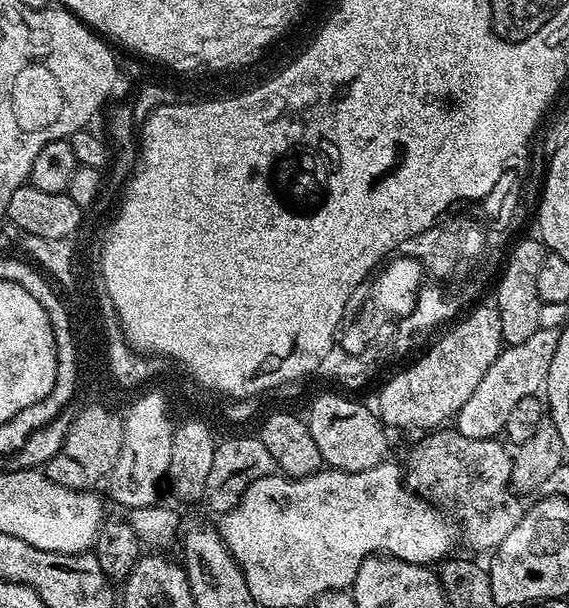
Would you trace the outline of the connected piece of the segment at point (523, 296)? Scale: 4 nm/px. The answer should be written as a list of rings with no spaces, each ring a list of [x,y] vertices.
[[[535,236],[523,238],[519,243],[517,242],[510,247],[509,253],[506,255],[504,272],[497,278],[493,286],[493,292],[495,290],[493,305],[499,312],[501,336],[504,343],[509,346],[525,344],[525,340],[529,340],[529,336],[533,336],[533,332],[540,330],[542,322],[539,321],[542,320],[543,311],[545,311],[545,306],[538,296],[537,272],[540,271],[541,264],[547,258],[549,251]]]

